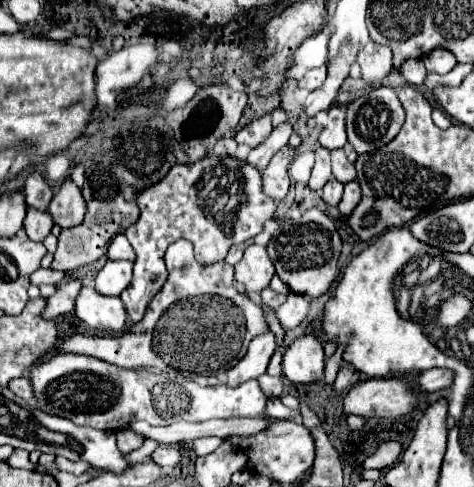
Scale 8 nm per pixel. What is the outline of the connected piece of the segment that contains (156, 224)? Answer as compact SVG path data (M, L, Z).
M212 154L194 164L170 168L166 178L138 192L138 206L142 212L138 222L126 228L126 238L136 252L134 276L132 284L120 296L132 322L144 318L148 302L164 286L168 278L164 252L172 242L186 238L194 244L198 262L216 264L226 258L230 246L254 238L264 222L276 212L274 200L262 192L262 174L256 168L250 168L250 164L232 156L220 158Z

